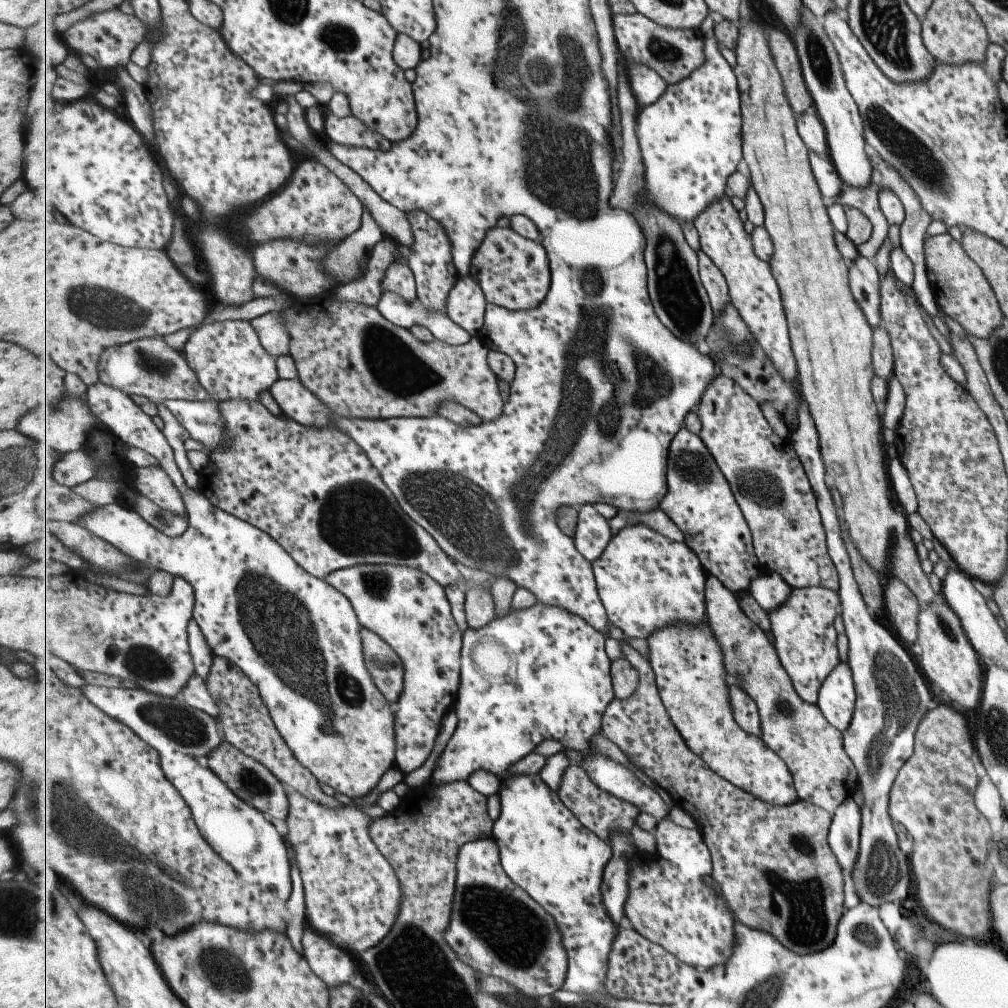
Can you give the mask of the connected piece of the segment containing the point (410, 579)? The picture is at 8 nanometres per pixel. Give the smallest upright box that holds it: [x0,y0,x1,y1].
[325,565,463,775]

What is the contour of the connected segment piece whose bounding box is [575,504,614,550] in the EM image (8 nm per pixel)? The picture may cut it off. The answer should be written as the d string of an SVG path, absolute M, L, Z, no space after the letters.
M585 504L578 508L577 540L605 540L605 550L614 538L610 520L595 510L595 505Z

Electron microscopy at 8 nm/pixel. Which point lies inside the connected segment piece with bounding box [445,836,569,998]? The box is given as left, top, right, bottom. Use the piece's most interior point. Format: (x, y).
(498, 928)

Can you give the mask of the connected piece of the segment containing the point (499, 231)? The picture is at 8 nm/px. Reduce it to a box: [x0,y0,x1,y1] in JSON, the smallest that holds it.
[470,226,551,310]

